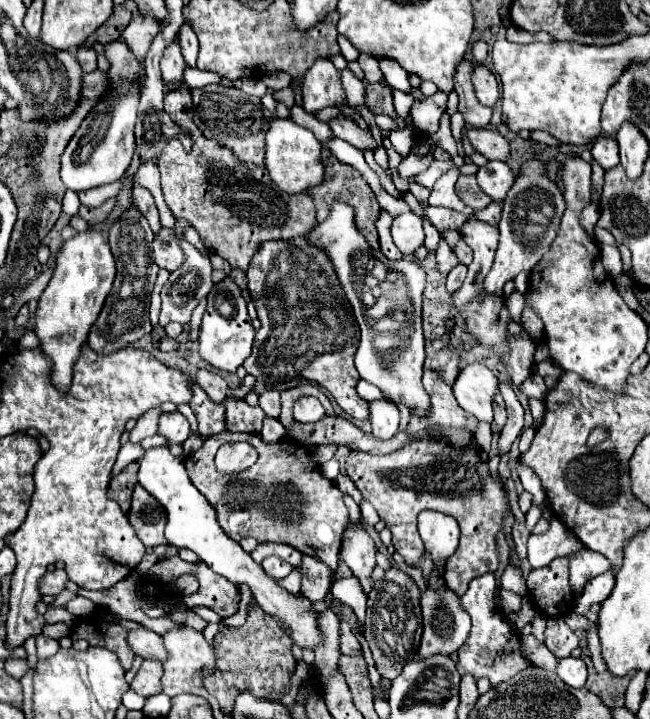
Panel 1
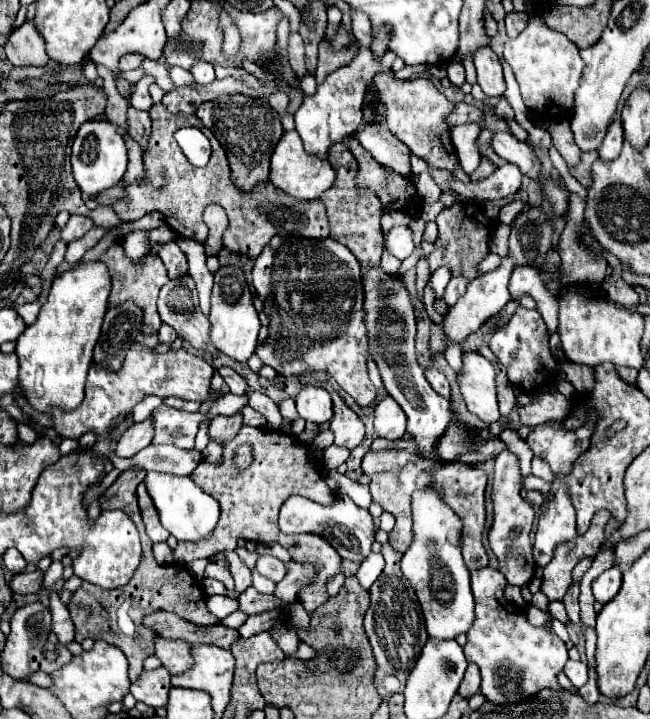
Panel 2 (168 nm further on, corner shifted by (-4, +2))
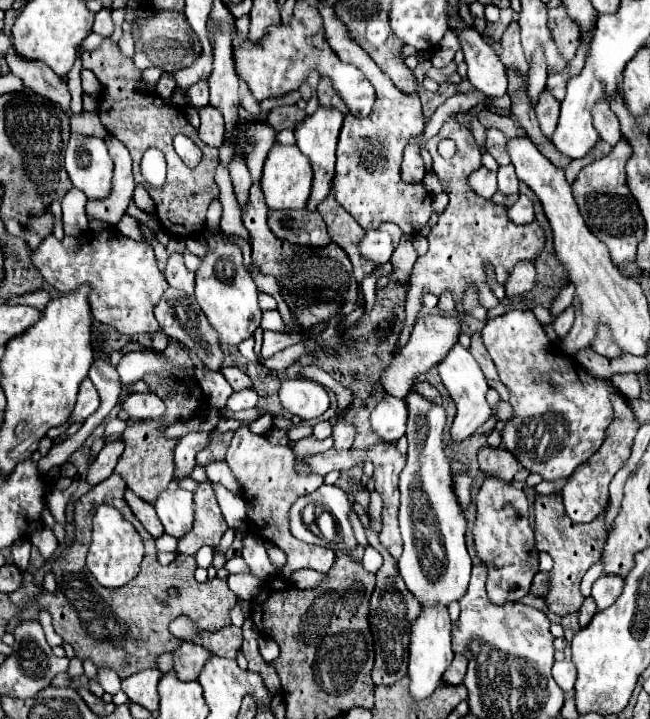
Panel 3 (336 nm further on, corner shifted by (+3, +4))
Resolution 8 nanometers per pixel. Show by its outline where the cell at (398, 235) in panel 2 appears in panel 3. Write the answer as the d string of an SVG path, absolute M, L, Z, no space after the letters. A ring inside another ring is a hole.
M365 231L365 235L359 239L359 253L373 261L375 265L383 265L391 259L393 255L393 245L391 245L391 237L385 231Z

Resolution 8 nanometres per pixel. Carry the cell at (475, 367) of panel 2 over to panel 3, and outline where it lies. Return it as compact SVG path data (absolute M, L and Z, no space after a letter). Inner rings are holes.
M455 343L455 347L451 347L447 357L437 365L437 371L439 371L439 377L441 377L443 385L447 387L449 395L451 395L451 399L455 401L455 407L457 407L457 413L455 413L449 435L451 435L453 443L461 443L491 417L491 407L485 399L485 393L487 393L489 385L487 385L485 375L481 371L479 363L475 361L475 357L465 347L461 347L459 343Z

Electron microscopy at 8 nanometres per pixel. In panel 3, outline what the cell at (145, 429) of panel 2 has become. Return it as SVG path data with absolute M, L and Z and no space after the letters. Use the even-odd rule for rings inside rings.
M121 441L107 443L107 445L101 449L101 453L97 455L97 459L93 461L93 465L89 467L85 481L87 481L91 487L97 485L97 483L101 483L101 481L105 481L105 479L113 473L115 463L117 463L119 455L123 453L123 449L125 449L125 443L121 443Z

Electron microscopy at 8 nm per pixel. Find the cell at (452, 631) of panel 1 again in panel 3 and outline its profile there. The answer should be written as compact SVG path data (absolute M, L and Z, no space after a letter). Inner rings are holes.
M415 391L405 397L407 409L409 409L409 421L407 421L407 465L401 471L399 477L399 491L401 491L401 509L399 509L399 527L403 535L403 555L399 559L399 571L409 591L415 593L419 603L423 605L449 605L451 601L459 601L463 593L467 591L469 575L471 575L471 557L465 547L465 515L459 507L459 501L455 499L453 491L453 477L449 469L449 461L443 451L443 427L445 427L445 411L441 405L435 405Z

